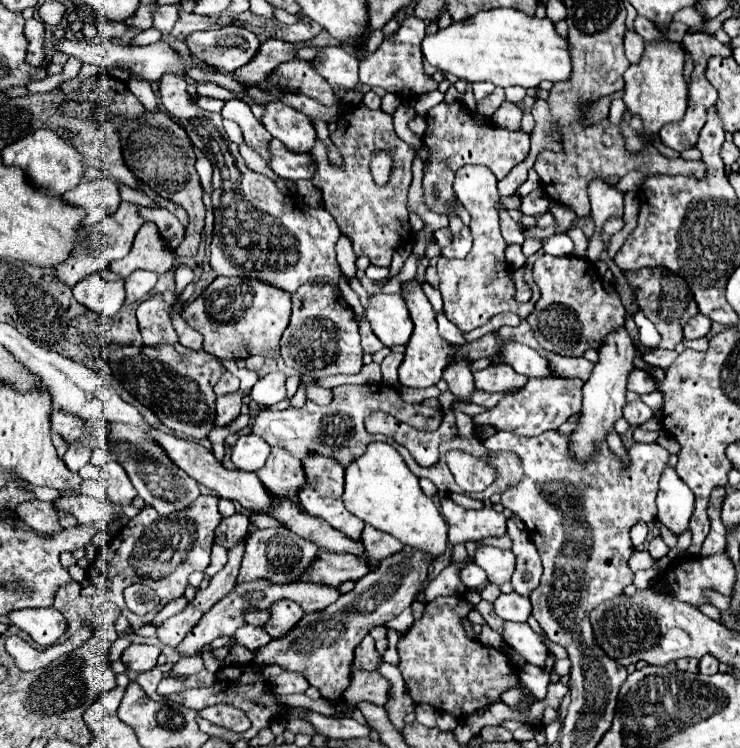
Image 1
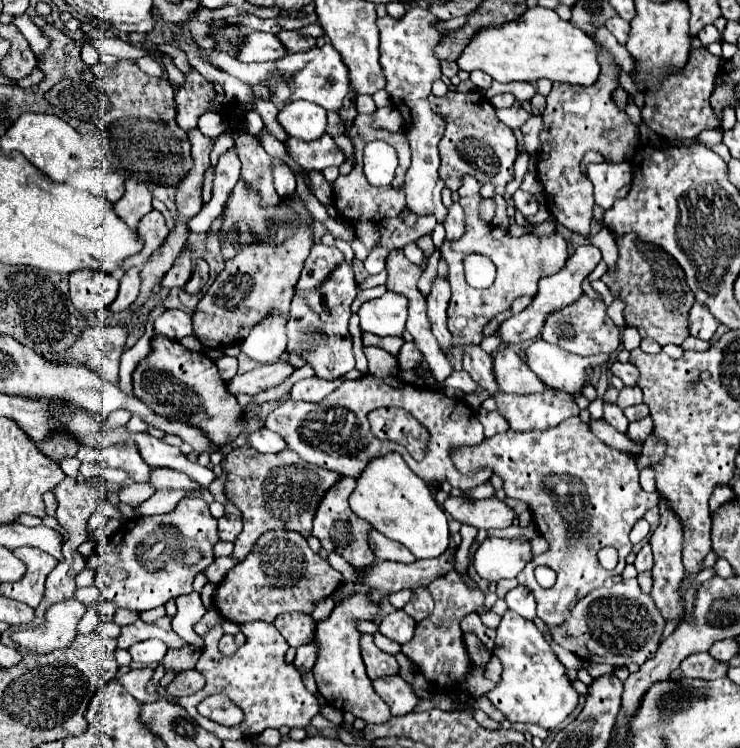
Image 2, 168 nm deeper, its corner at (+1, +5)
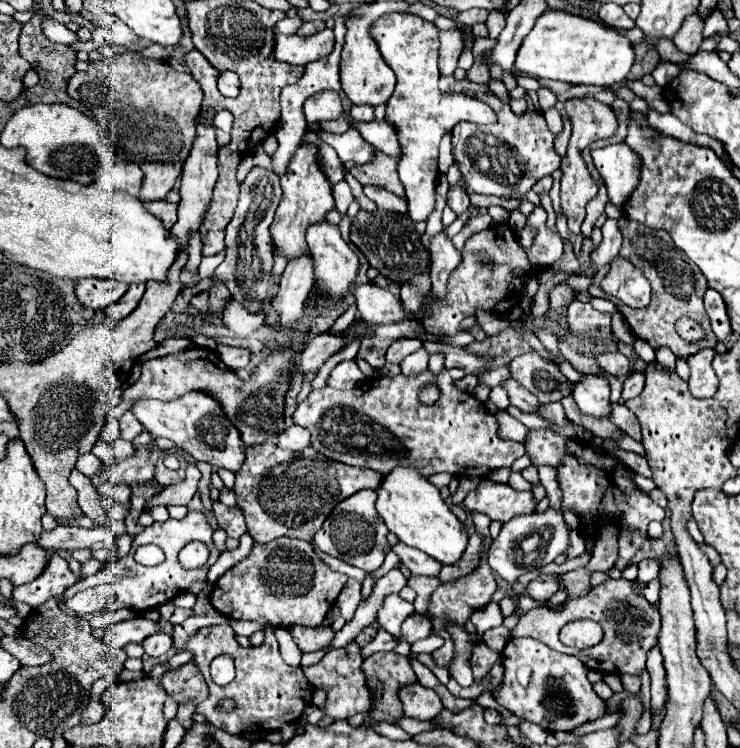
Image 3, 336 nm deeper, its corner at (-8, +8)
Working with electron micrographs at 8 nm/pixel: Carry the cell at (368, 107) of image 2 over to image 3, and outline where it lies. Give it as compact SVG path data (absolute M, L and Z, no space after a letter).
M360 104L352 108L352 118L354 120L374 120L374 106L370 104Z

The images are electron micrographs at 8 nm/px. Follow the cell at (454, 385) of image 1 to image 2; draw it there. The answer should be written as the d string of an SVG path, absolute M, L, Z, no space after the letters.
M435 277L431 293L427 295L427 317L431 321L431 331L437 337L441 349L451 347L451 333L447 331L447 303L449 303L449 281Z

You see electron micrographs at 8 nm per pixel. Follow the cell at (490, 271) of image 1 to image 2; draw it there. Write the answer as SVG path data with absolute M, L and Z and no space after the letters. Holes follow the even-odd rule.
M465 177L459 189L459 205L465 211L465 233L457 241L443 243L443 259L449 263L449 283L451 283L451 301L447 307L447 327L453 335L453 345L479 345L483 339L483 327L501 311L509 309L511 303L521 297L537 295L537 283L545 275L555 275L565 267L569 257L567 241L561 233L553 235L523 235L519 239L511 237L507 229L495 227L491 223L483 223L479 219L479 183L473 177ZM467 253L487 255L493 263L497 263L497 277L489 289L473 289L467 285L463 277L463 257Z

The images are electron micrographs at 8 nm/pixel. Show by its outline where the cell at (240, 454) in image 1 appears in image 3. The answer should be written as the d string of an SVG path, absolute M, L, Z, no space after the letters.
M290 426L282 434L276 436L276 446L278 448L286 448L286 450L300 452L300 448L304 448L308 444L310 444L310 436L308 436L308 430L306 428Z

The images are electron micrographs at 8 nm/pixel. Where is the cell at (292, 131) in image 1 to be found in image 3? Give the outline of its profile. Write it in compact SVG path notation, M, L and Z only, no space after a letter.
M320 92L320 96L310 96L304 102L304 116L308 124L336 120L340 114L342 114L340 96L332 96L332 92Z

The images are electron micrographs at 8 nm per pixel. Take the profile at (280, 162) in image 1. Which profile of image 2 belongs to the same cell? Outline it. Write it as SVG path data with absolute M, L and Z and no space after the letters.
M321 135L313 141L301 141L301 139L287 139L285 143L287 153L291 159L295 159L303 169L315 169L323 171L325 167L339 167L345 163L345 153L337 147L335 139L331 135Z

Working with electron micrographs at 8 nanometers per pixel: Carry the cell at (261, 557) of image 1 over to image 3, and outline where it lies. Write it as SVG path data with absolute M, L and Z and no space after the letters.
M278 538L268 544L254 544L250 556L242 562L238 562L234 568L230 568L224 576L218 578L214 584L214 590L210 594L212 606L232 618L232 620L254 620L258 624L270 624L270 626L282 626L288 628L292 624L302 626L320 626L328 614L328 610L334 606L340 590L344 588L348 576L330 570L316 554L310 542L296 540L296 538Z

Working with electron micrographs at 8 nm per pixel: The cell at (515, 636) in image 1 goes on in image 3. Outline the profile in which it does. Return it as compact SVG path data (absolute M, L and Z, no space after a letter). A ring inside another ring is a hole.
M510 638L502 650L502 666L504 680L494 690L496 702L544 730L568 732L604 714L604 700L592 690L592 684L586 678L588 668L584 668L582 660L576 656L556 652L534 638ZM550 682L556 686L550 686Z

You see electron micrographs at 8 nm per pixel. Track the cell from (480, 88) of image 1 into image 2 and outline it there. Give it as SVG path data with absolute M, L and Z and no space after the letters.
M471 71L471 81L479 87L479 89L489 89L489 85L491 85L491 75L487 75L485 71Z

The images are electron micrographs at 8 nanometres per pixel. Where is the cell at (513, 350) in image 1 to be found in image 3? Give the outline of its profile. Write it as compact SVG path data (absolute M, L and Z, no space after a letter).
M584 374L574 382L574 400L584 414L608 416L610 414L610 386L608 380L594 374Z

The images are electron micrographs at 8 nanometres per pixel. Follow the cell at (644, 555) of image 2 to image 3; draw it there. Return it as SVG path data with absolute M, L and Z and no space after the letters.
M648 558L648 560L642 560L638 564L640 572L638 572L638 582L650 582L654 578L658 578L658 562L654 558Z

